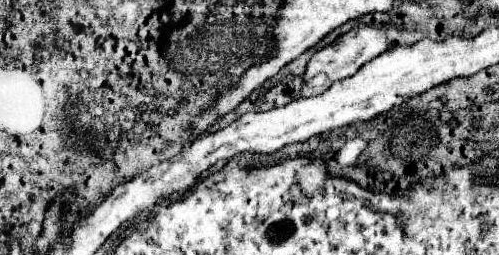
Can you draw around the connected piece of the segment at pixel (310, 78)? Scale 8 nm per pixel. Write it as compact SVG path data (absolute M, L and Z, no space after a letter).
M373 23L353 27L349 33L341 35L331 45L323 47L321 51L317 51L311 57L311 61L307 63L305 87L301 89L301 97L311 97L311 95L319 95L319 93L327 91L335 81L341 81L341 79L355 75L365 63L369 63L371 59L375 59L377 55L381 55L383 51L389 51L389 49L391 49L391 41L387 39L385 27L373 25Z

